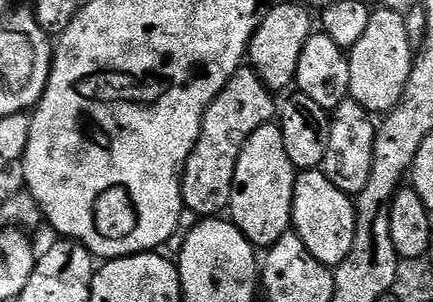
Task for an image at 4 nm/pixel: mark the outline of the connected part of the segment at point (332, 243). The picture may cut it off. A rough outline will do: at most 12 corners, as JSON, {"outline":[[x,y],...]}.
{"outline":[[325,170],[301,172],[292,231],[331,269],[352,253],[358,209]]}

